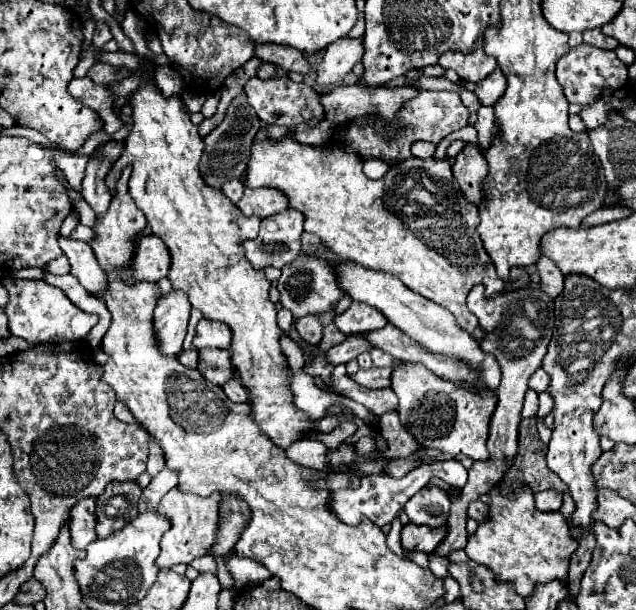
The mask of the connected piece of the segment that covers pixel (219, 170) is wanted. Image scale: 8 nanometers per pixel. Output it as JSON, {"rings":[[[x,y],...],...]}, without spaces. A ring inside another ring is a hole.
{"rings":[[[243,92],[237,98],[233,98],[223,122],[209,136],[205,136],[205,154],[201,158],[199,170],[201,170],[203,180],[209,186],[221,188],[223,182],[231,178],[239,178],[243,174],[243,170],[247,168],[249,156],[251,156],[251,142],[255,134],[259,132],[259,128],[261,128],[261,120],[255,114],[253,106],[247,102],[247,94]]]}

